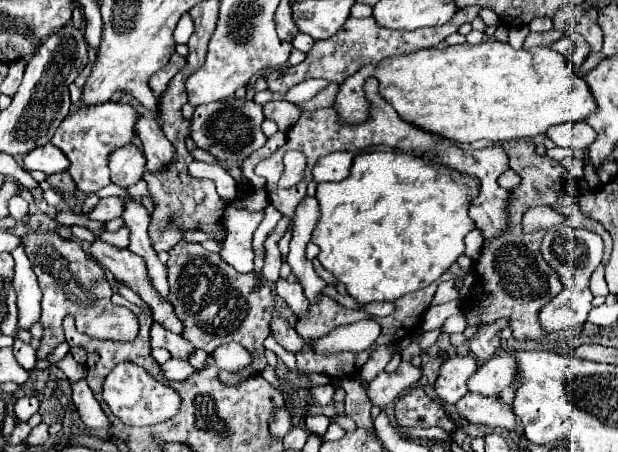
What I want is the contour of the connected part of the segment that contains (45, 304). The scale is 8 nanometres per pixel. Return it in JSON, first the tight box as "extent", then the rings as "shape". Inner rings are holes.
{"extent":[21,232,139,360],"shape":[[[29,232],[21,238],[27,258],[31,260],[33,272],[39,278],[39,288],[43,292],[41,300],[41,326],[45,330],[41,338],[41,350],[37,358],[45,360],[55,348],[61,344],[61,320],[67,314],[73,314],[79,324],[79,318],[89,318],[89,336],[99,340],[115,340],[115,342],[131,342],[139,334],[139,318],[123,306],[115,306],[111,302],[113,288],[105,276],[105,270],[93,260],[77,242],[63,240],[57,232]]]}

